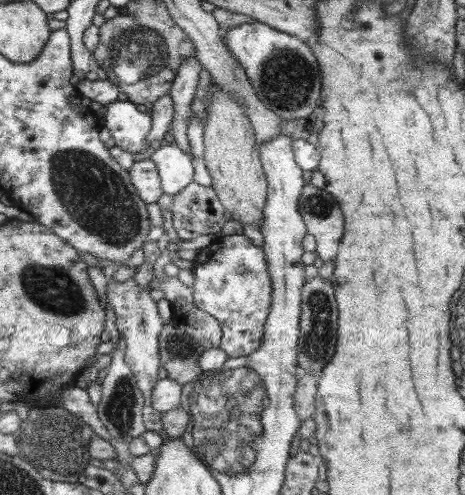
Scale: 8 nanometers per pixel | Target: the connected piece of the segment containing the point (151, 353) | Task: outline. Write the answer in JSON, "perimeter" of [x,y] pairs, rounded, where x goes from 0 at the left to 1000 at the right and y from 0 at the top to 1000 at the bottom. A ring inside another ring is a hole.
{"perimeter":[[[282,562],[265,572],[237,566],[228,582],[228,604],[243,624],[256,683],[265,681],[269,687],[269,737],[282,747],[286,764],[290,764],[290,778],[303,790],[310,806],[305,818],[310,867],[342,877],[348,869],[346,834],[335,832],[325,822],[325,790],[331,786],[333,772],[338,772],[338,754],[342,754],[344,721],[338,721],[338,677],[342,677],[342,669],[348,669],[346,661],[351,661],[338,612],[318,594],[320,584],[305,586]]]}

